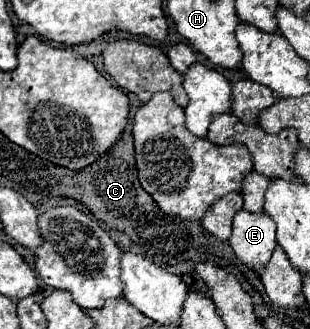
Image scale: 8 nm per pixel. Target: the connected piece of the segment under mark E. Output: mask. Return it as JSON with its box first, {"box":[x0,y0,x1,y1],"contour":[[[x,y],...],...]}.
{"box":[229,209,277,271],"contour":[[[243,209],[243,211],[239,211],[239,213],[235,215],[233,235],[231,235],[231,239],[229,239],[229,245],[231,245],[231,249],[235,251],[235,257],[237,257],[243,265],[247,265],[247,267],[253,269],[253,271],[261,271],[261,269],[267,265],[267,261],[271,259],[273,249],[277,247],[277,241],[275,241],[275,223],[271,221],[271,217],[269,217],[267,213],[255,215],[255,213],[249,213],[249,211]]]}

